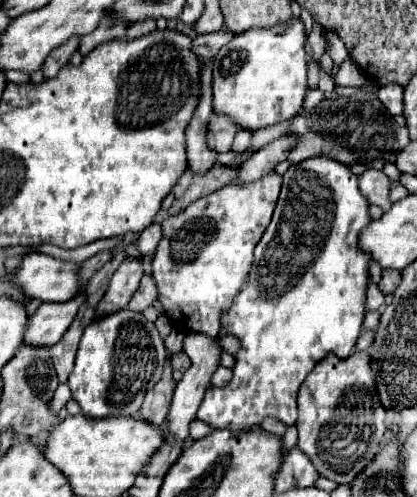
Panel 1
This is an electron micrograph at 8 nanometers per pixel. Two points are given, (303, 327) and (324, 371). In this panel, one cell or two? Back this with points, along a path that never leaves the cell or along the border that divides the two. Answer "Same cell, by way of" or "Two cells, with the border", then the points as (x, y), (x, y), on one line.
Two cells, with the border (296, 425), (298, 418), (296, 399), (304, 379), (327, 356), (335, 355), (337, 358), (347, 359), (351, 354), (354, 354), (354, 351)

